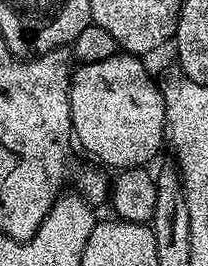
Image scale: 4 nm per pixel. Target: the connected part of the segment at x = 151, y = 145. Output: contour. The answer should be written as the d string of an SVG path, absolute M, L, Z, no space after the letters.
M118 52L99 64L78 65L72 71L69 83L69 103L76 145L81 145L93 158L98 158L105 166L114 166L114 171L130 170L136 166L148 167L149 161L161 150L161 141L167 138L165 125L165 95L160 85L153 83L151 75L145 71L140 57L128 52Z

